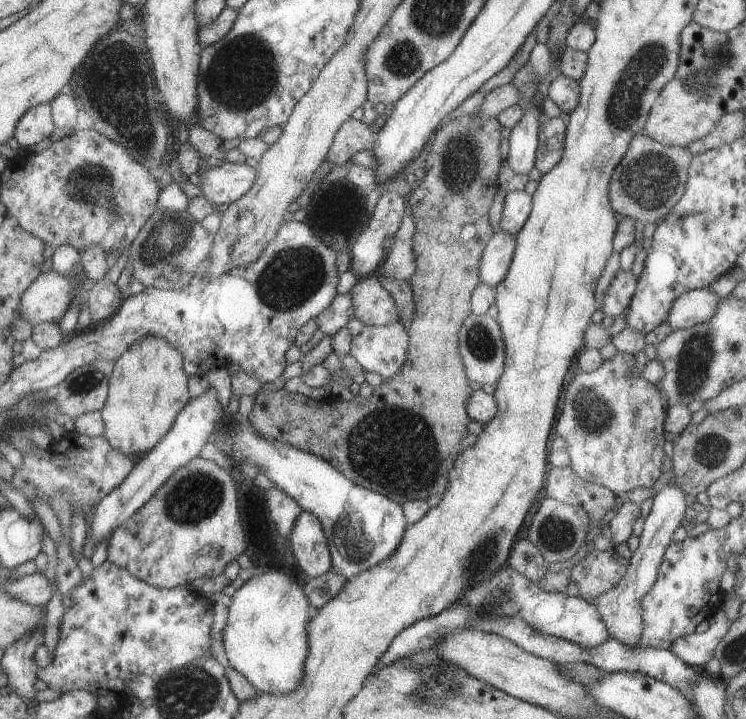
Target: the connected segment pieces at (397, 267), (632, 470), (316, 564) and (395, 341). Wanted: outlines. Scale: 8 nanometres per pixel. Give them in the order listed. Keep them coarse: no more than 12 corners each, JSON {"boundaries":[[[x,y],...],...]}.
{"boundaries":[[[409,205],[378,276],[408,281],[415,272]],[[617,351],[563,388],[554,436],[616,496],[649,488],[667,400]],[[302,509],[289,532],[299,568],[313,578],[331,569],[321,522]],[[398,321],[363,325],[349,355],[383,379],[407,356],[406,328]]]}

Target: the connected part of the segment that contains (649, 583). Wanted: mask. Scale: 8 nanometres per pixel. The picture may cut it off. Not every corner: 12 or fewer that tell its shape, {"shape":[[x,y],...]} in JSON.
{"shape":[[685,492],[652,498],[625,576],[591,600],[608,636],[639,648],[641,597],[684,516]]}

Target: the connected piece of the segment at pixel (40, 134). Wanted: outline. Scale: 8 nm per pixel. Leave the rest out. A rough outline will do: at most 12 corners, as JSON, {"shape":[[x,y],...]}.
{"shape":[[50,103],[17,120],[14,137],[26,149],[54,128]]}

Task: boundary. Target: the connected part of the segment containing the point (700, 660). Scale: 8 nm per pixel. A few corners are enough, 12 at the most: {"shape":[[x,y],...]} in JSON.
{"shape":[[723,608],[702,633],[677,638],[669,650],[700,671],[729,630]]}

